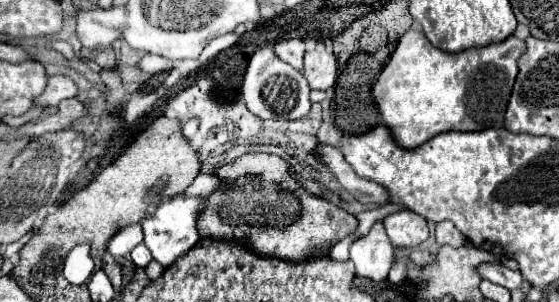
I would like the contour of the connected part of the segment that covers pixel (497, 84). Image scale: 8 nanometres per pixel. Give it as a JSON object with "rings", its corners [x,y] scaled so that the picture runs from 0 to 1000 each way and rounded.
{"rings":[[[728,103],[699,182],[696,209],[682,235],[674,275],[667,281],[667,321],[674,334],[685,407],[699,421],[703,454],[725,493],[750,487],[771,454],[796,434],[860,434],[860,427],[893,427],[900,414],[903,361],[928,242],[925,202],[939,175],[939,136],[911,116],[903,136],[878,142],[868,156],[850,156],[821,175],[792,175],[778,162],[757,103]]]}

